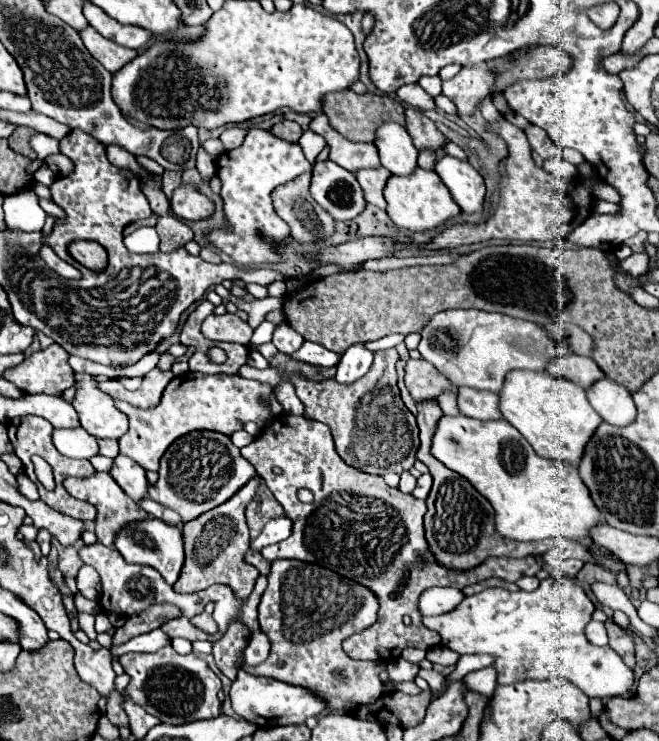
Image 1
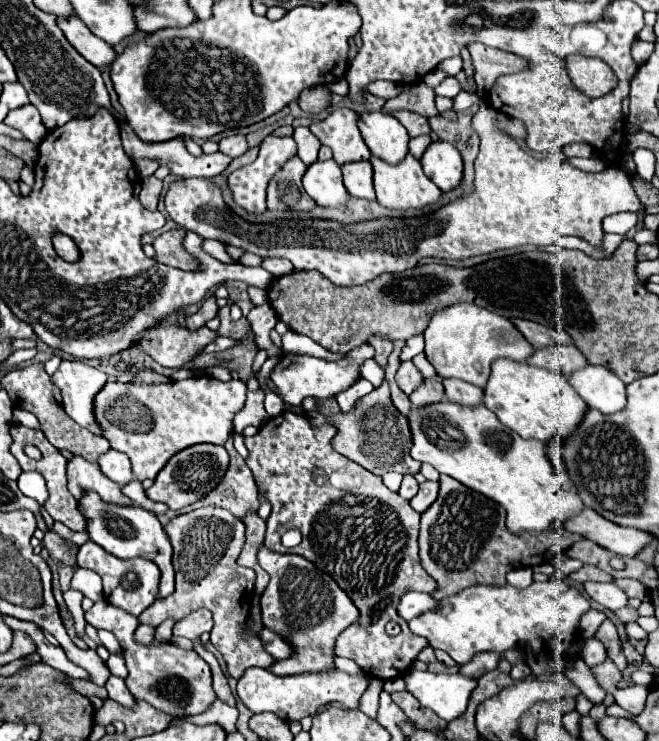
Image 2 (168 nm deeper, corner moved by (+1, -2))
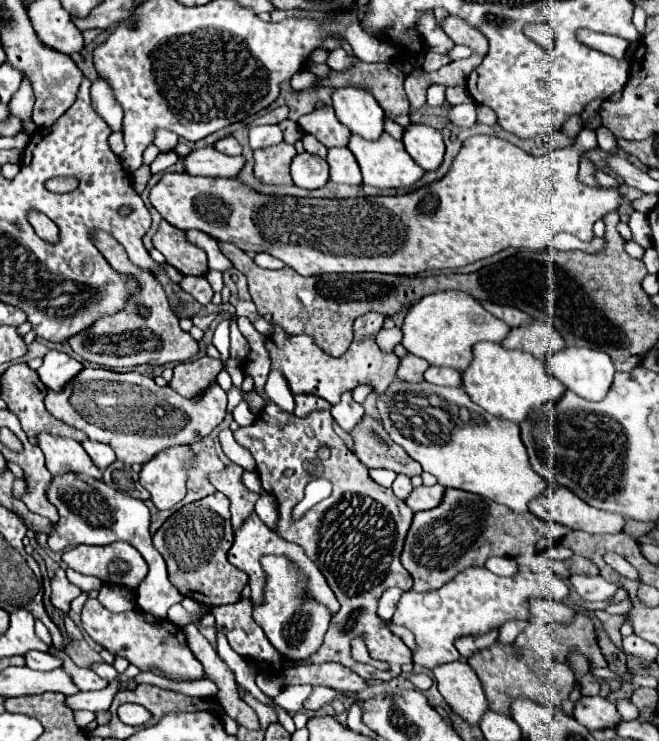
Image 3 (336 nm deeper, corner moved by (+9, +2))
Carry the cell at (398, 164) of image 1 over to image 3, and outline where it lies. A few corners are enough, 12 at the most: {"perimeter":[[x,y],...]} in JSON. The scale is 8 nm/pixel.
{"perimeter":[[337,88],[333,110],[353,134],[375,140],[385,112],[367,88]]}

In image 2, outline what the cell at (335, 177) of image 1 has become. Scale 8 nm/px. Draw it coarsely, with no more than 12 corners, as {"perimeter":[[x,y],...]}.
{"perimeter":[[333,160],[311,164],[303,188],[323,208],[351,198]]}

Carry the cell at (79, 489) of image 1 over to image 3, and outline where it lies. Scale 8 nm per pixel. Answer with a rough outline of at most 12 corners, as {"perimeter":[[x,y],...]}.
{"perimeter":[[39,434],[51,474],[77,472],[101,480],[77,440]]}

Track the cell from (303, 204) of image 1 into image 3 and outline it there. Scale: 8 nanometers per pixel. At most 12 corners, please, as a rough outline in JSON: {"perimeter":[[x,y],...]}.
{"perimeter":[[279,142],[255,152],[255,178],[293,184],[295,148]]}

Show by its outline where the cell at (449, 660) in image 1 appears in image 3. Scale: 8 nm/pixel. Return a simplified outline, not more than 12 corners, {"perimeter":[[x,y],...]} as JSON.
{"perimeter":[[467,662],[433,670],[455,714],[477,724],[487,710]]}

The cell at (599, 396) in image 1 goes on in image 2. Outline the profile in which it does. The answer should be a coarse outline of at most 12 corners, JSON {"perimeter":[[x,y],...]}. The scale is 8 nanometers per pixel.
{"perimeter":[[587,366],[569,376],[589,408],[615,414],[627,386],[607,368]]}

